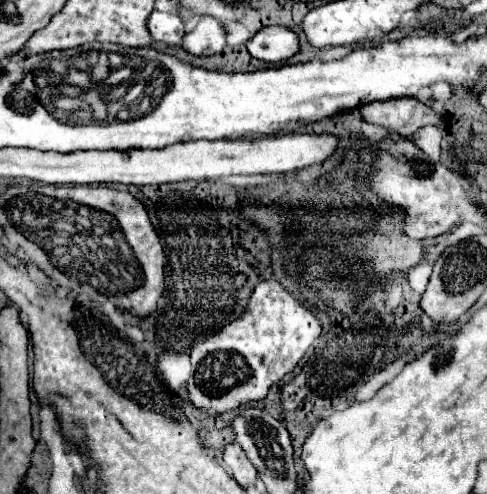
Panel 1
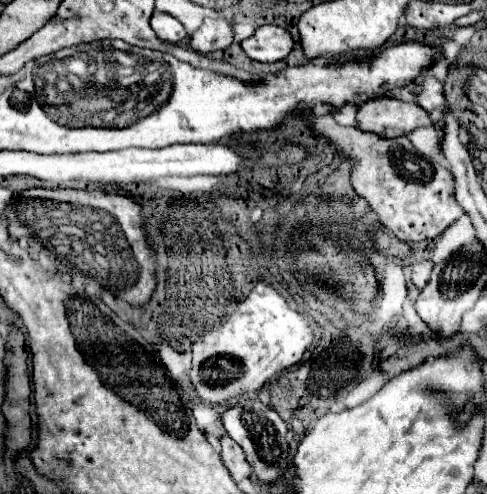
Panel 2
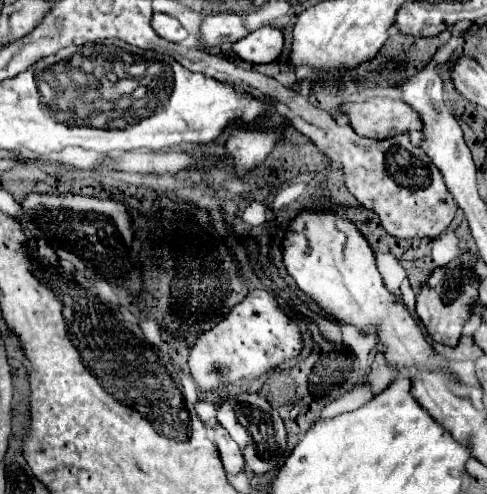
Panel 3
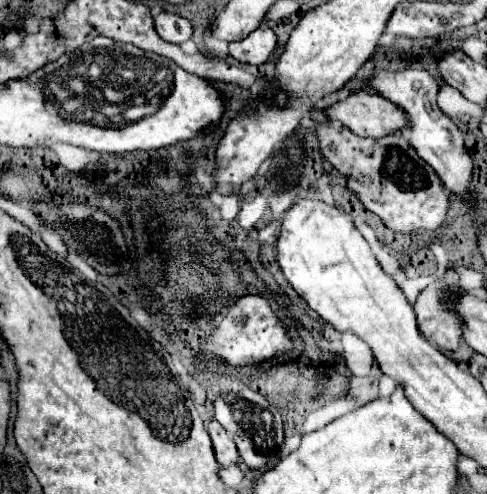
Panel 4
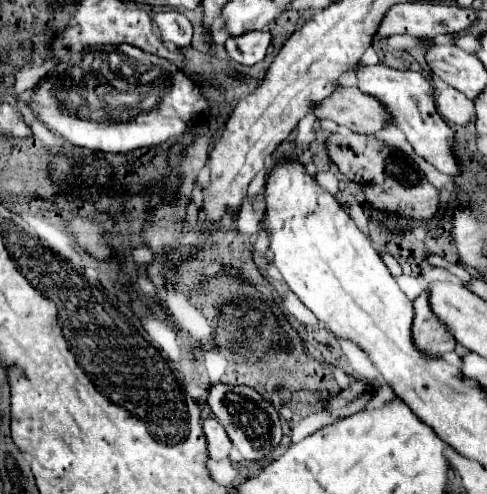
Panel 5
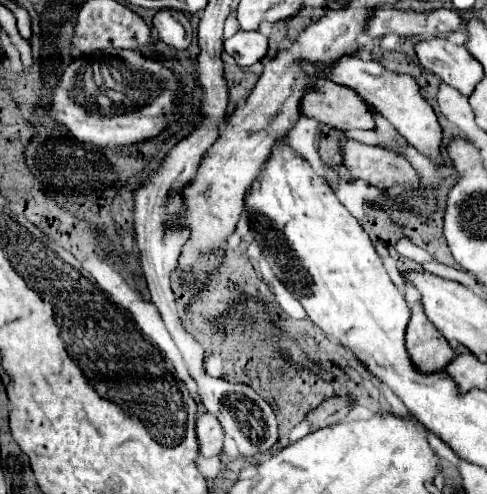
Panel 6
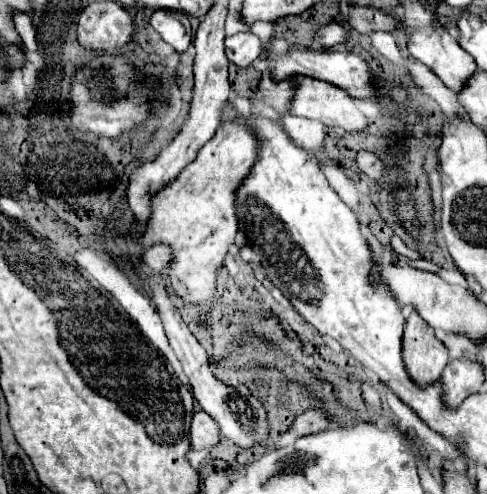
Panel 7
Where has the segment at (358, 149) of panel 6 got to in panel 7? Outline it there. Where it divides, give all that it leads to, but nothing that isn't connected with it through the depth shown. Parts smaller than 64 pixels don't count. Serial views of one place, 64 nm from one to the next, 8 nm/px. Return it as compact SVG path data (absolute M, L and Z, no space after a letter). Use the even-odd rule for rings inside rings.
M358 152L358 166L364 170L370 178L380 178L382 176L382 162L376 158L374 152Z

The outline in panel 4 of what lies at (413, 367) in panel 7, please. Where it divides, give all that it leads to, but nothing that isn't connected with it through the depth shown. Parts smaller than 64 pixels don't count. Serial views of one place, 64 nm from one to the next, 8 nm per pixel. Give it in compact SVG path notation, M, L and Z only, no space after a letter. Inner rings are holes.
M450 272L446 280L430 284L420 292L414 304L418 318L418 330L430 344L442 350L456 350L460 344L460 320L442 304L444 292L460 290L456 284L456 274Z

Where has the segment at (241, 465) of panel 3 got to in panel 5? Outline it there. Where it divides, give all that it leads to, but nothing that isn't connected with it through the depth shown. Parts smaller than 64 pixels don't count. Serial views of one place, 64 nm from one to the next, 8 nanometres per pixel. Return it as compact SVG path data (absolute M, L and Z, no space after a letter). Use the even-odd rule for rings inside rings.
M208 416L206 420L202 420L202 430L204 430L206 442L208 442L208 456L212 460L228 458L228 454L230 454L230 438L226 436L222 424L216 418Z

